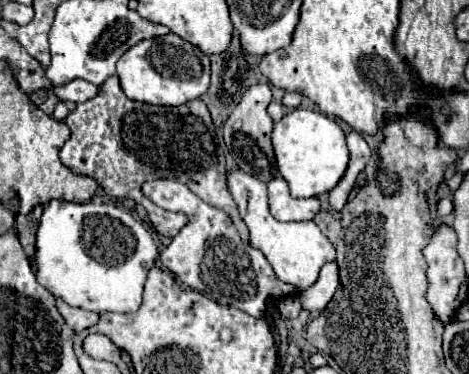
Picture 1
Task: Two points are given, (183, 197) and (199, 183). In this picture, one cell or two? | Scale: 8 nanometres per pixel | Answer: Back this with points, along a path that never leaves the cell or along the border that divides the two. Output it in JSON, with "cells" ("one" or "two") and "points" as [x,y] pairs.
{"cells":"two","points":[[148,181],[177,179],[179,182],[186,184],[191,189],[191,192],[194,192],[201,200],[206,201],[209,206],[217,207],[226,213]]}

